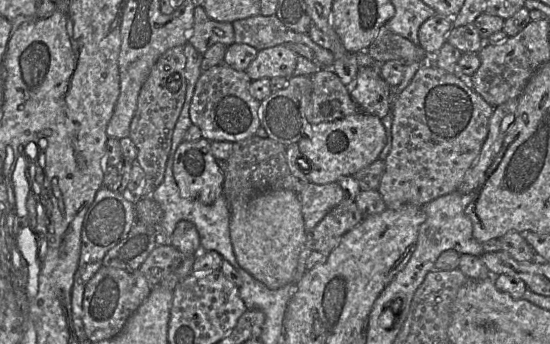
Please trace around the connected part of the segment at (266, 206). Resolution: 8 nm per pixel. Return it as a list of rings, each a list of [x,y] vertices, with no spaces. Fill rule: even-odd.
[[[294,190],[259,193],[247,205],[231,207],[230,238],[238,263],[270,289],[293,282],[299,255],[306,243],[301,202]]]

